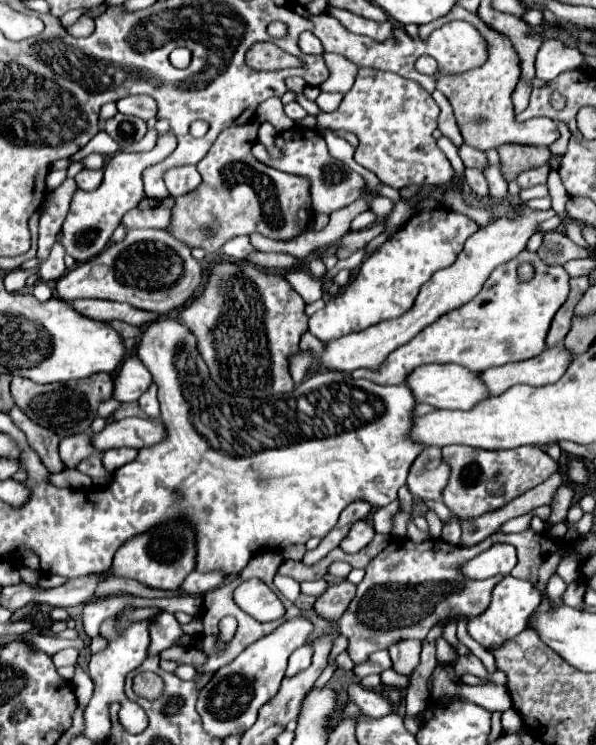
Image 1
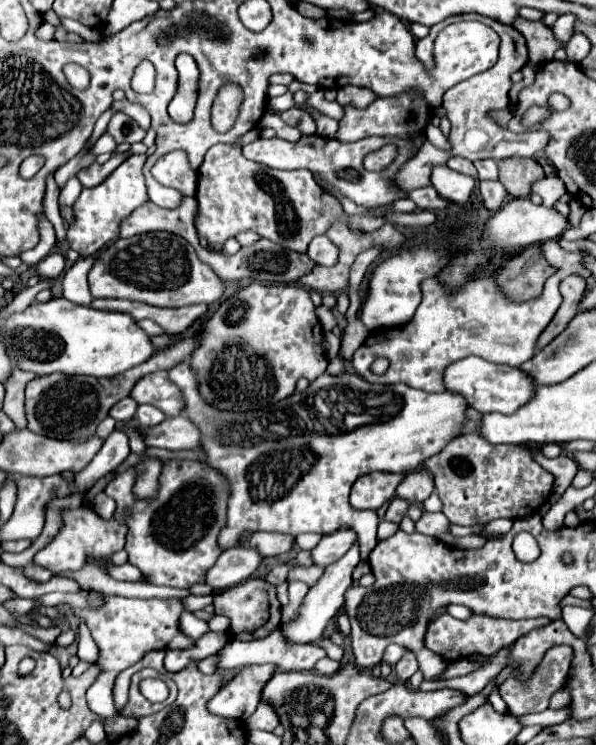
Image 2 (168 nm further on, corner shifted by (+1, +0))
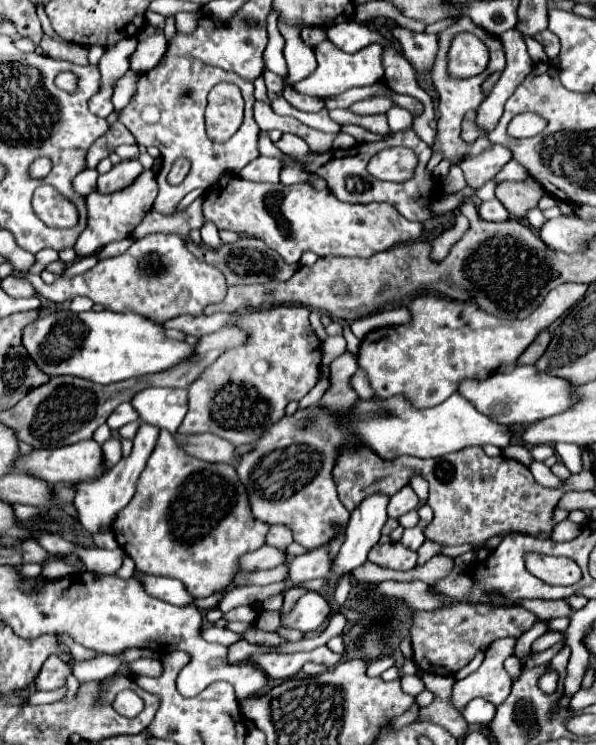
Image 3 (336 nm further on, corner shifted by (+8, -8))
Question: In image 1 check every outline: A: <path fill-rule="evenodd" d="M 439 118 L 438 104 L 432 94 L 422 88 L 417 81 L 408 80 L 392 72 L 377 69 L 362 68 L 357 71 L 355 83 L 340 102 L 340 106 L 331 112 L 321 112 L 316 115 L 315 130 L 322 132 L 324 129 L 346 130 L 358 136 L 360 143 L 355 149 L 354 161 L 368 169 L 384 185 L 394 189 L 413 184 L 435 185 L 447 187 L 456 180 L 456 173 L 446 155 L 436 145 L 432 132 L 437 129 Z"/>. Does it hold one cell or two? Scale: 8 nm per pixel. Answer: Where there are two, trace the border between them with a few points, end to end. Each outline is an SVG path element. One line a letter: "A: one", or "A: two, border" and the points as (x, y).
A: one

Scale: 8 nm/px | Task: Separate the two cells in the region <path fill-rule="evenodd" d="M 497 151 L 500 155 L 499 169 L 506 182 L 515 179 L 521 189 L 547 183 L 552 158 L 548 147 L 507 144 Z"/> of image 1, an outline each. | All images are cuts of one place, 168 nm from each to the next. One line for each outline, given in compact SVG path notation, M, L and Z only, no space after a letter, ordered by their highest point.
M507 144L497 151L500 155L499 169L506 182L517 180L522 172L550 165L552 158L548 147Z
M544 165L541 168L531 169L528 172L522 172L517 177L517 184L521 189L528 189L534 187L534 185L540 185L540 183L547 183L548 174L550 174L551 166Z

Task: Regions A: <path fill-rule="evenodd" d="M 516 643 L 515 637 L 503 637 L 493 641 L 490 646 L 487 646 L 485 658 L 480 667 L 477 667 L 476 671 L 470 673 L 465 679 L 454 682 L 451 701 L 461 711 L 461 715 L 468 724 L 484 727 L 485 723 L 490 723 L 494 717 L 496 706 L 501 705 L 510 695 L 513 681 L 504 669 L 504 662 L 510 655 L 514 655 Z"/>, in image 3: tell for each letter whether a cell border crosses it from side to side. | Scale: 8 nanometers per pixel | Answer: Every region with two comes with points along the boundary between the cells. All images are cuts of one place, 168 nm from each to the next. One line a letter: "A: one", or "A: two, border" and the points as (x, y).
A: two, border (495, 706), (478, 696), (472, 698), (461, 711)

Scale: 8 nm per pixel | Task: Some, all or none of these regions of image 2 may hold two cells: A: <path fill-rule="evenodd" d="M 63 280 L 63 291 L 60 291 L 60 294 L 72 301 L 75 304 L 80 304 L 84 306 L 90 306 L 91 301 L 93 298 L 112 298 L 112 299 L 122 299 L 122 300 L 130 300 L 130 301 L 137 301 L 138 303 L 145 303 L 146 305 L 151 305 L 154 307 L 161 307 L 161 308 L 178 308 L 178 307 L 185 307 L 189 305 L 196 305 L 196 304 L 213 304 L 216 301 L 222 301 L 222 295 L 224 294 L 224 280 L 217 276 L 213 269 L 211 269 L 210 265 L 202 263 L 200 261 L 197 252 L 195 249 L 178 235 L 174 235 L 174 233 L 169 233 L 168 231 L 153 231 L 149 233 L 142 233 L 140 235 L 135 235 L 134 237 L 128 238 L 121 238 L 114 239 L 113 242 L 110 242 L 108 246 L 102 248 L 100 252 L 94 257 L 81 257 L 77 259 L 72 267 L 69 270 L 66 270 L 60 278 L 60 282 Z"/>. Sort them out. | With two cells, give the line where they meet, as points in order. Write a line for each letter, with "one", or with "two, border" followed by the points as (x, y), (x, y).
A: two, border (95, 257), (86, 275), (88, 290), (94, 297)

